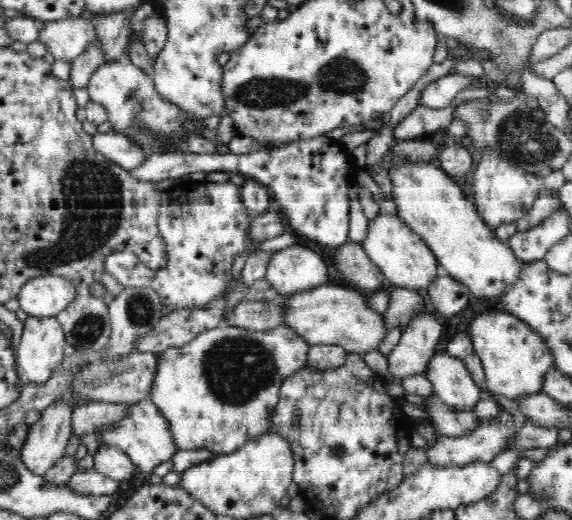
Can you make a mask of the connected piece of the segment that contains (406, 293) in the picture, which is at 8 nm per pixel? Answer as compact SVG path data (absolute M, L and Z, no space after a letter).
M396 286L389 292L389 296L389 304L383 312L383 317L392 329L404 329L411 317L425 306L424 298L417 290Z

